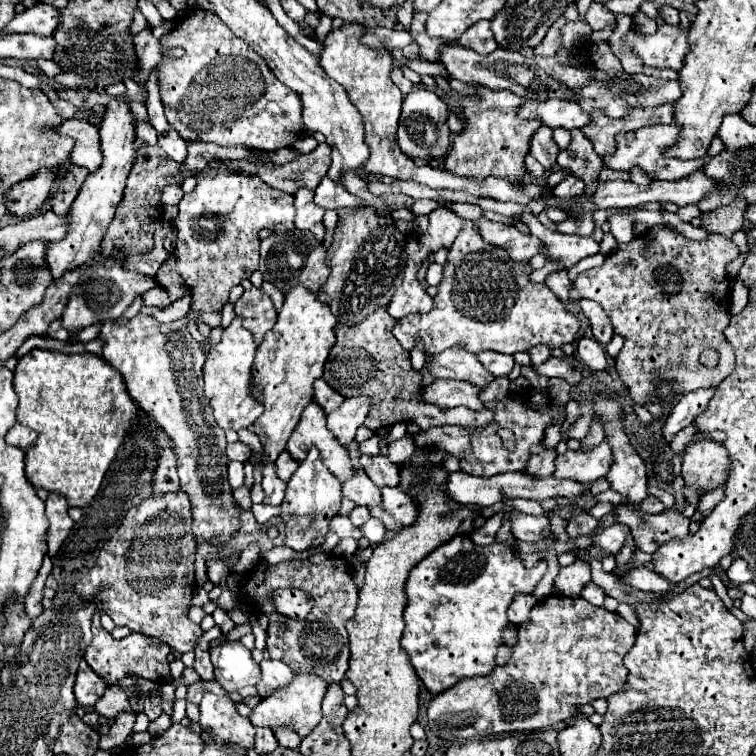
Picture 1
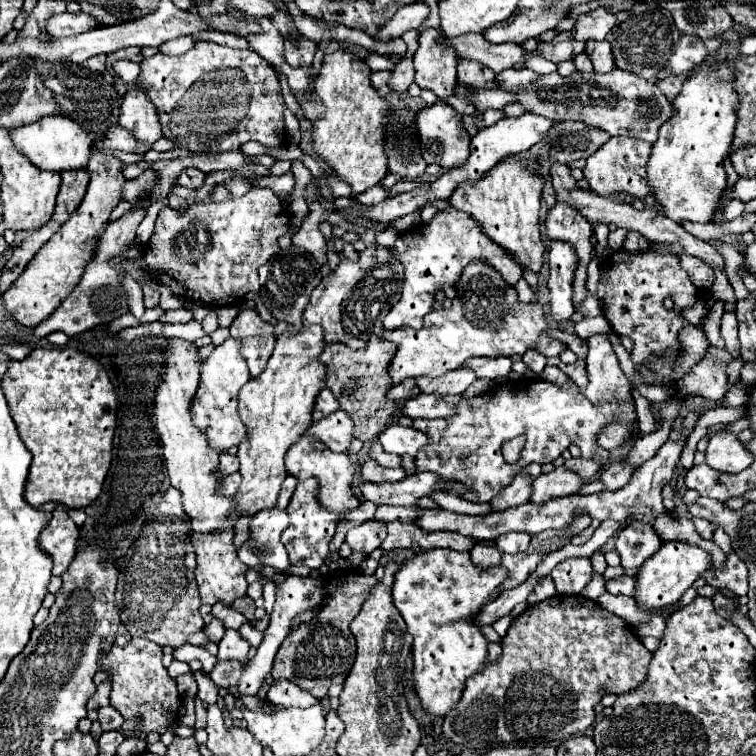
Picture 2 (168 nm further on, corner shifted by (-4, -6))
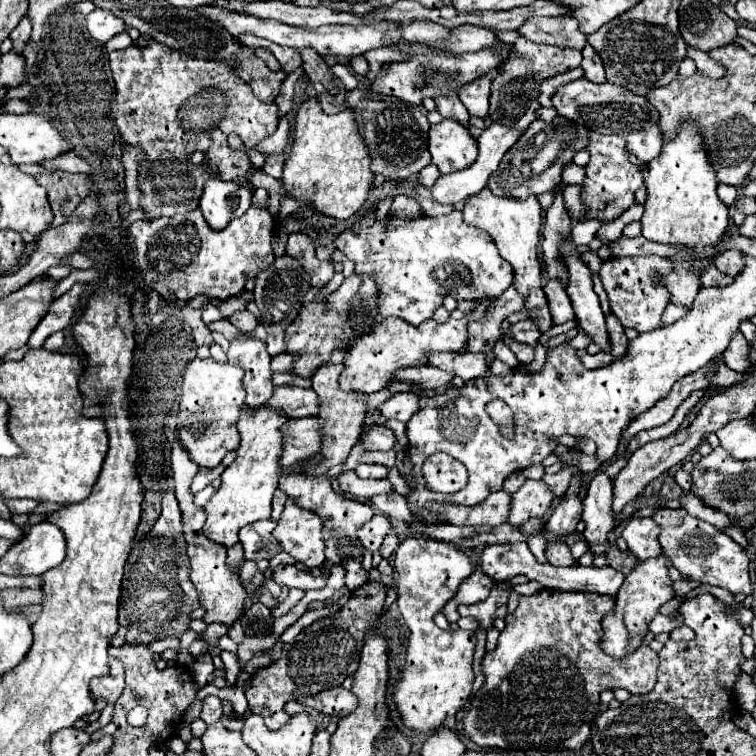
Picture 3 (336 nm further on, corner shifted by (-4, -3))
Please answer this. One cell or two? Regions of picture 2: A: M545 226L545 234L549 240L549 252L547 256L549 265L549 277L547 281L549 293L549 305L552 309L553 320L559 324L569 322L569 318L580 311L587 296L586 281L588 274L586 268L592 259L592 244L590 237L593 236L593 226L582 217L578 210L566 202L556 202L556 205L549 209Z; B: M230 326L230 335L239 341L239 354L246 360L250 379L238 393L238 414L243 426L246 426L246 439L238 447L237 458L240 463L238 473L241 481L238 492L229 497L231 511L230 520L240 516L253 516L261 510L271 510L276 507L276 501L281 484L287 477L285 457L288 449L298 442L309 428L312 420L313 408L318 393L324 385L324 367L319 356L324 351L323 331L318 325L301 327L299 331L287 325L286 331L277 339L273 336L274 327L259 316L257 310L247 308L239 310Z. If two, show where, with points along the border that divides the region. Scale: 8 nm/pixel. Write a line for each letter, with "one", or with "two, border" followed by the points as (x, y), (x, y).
A: two, border (549, 242), (565, 241), (574, 251), (576, 264), (573, 269), (570, 296), (575, 310)
B: two, border (277, 339), (264, 369), (255, 377), (250, 378)

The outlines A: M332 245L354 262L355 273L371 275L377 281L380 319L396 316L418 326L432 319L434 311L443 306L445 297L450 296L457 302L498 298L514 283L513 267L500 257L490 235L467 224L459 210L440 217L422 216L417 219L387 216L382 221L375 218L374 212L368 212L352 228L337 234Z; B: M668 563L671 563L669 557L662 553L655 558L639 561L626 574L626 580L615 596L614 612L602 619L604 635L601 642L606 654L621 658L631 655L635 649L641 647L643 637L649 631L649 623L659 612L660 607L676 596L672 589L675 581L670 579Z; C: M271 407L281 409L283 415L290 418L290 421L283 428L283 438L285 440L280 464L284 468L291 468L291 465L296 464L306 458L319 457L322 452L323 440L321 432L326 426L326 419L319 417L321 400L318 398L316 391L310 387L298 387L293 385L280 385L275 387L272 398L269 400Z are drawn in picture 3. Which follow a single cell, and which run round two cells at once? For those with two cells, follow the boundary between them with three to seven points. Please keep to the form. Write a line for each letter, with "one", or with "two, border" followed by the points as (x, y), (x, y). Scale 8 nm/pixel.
A: one
B: one
C: two, border (317, 416), (310, 415), (308, 417), (290, 419)

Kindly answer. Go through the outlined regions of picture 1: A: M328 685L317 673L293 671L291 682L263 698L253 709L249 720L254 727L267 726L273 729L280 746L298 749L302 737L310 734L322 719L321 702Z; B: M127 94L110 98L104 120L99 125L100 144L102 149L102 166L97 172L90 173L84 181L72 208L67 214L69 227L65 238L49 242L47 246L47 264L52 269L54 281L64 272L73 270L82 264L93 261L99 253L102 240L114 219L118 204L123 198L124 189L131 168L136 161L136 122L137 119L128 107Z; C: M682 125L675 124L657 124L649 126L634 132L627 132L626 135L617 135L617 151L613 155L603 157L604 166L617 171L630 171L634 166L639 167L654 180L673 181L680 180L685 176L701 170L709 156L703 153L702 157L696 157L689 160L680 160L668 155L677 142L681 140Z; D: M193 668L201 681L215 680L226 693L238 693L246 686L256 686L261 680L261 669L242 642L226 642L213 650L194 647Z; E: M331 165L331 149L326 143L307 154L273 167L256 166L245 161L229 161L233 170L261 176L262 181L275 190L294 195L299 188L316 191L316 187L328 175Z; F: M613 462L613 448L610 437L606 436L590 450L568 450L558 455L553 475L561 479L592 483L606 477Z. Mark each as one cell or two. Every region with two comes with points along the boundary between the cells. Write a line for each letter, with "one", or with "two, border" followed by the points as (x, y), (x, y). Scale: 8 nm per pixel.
A: two, border (274, 730), (277, 726), (285, 724), (301, 737)
B: one
C: one
D: two, border (211, 650), (210, 661), (213, 665), (214, 679)
E: one
F: one

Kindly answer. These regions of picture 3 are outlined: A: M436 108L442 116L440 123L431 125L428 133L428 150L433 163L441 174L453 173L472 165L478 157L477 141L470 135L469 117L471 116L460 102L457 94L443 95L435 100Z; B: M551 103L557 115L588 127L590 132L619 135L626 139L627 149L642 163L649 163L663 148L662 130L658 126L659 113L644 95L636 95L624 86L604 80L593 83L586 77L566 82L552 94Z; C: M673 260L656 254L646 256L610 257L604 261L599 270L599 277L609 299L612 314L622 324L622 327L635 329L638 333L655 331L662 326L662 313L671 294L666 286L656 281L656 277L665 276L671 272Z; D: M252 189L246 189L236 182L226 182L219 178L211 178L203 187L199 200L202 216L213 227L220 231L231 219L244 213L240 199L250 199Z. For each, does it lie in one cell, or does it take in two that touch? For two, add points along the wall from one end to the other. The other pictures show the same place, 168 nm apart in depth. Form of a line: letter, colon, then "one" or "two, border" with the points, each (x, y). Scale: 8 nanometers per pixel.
A: two, border (442, 118), (453, 118), (468, 128)
B: one
C: one
D: one

